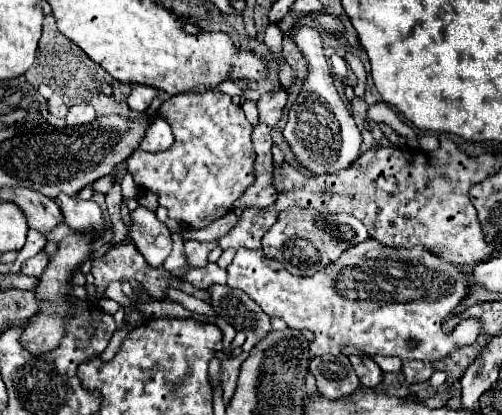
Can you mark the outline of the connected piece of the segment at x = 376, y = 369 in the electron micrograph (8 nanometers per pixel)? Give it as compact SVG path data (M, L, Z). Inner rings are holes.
M350 356L350 362L352 362L352 368L356 370L364 388L372 388L372 386L382 382L382 370L374 360L360 358L360 356Z

